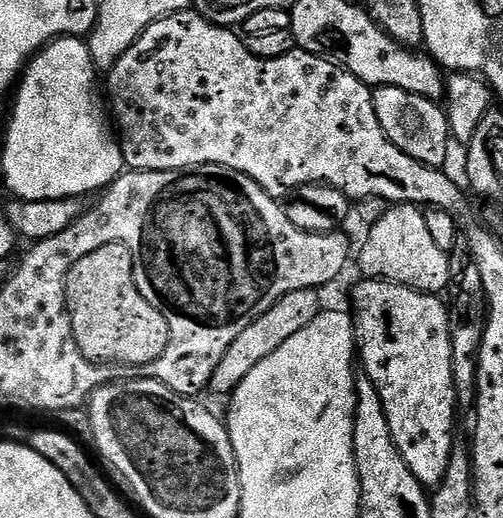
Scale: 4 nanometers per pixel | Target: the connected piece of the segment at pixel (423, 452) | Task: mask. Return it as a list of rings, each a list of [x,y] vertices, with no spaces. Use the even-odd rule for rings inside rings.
[[[362,279],[359,282],[359,285],[354,289],[354,294],[350,297],[351,307],[349,306],[349,308],[352,310],[354,319],[356,353],[360,358],[361,368],[362,365],[366,368],[363,369],[365,376],[370,377],[376,387],[376,391],[380,391],[380,403],[384,403],[384,415],[388,415],[388,427],[392,431],[392,439],[396,443],[396,447],[400,451],[404,463],[408,463],[412,475],[416,475],[416,479],[423,487],[437,487],[448,471],[450,456],[456,444],[456,438],[454,438],[454,408],[458,405],[458,393],[454,390],[454,364],[456,364],[456,358],[454,355],[454,335],[450,332],[450,314],[447,306],[444,304],[441,296],[433,293],[421,293],[420,291],[409,289],[403,285],[397,285],[391,281]]]

